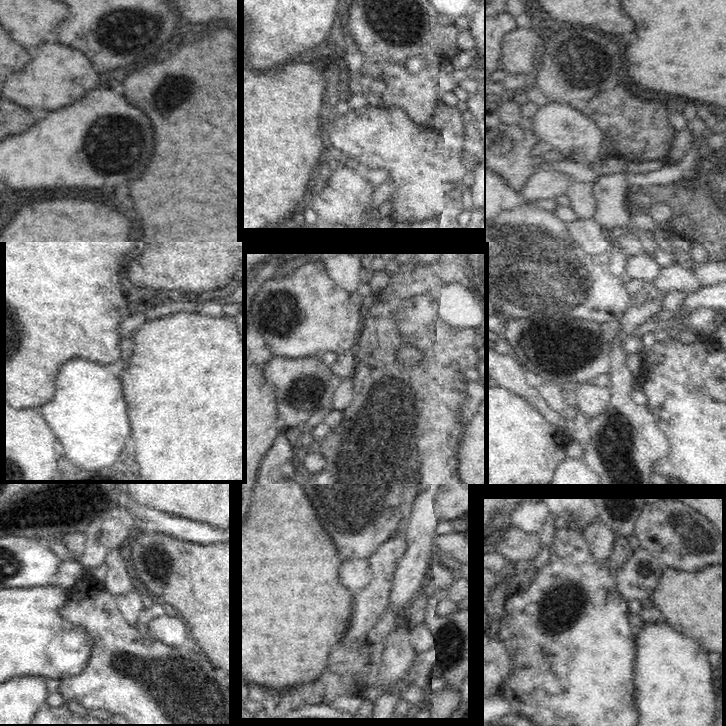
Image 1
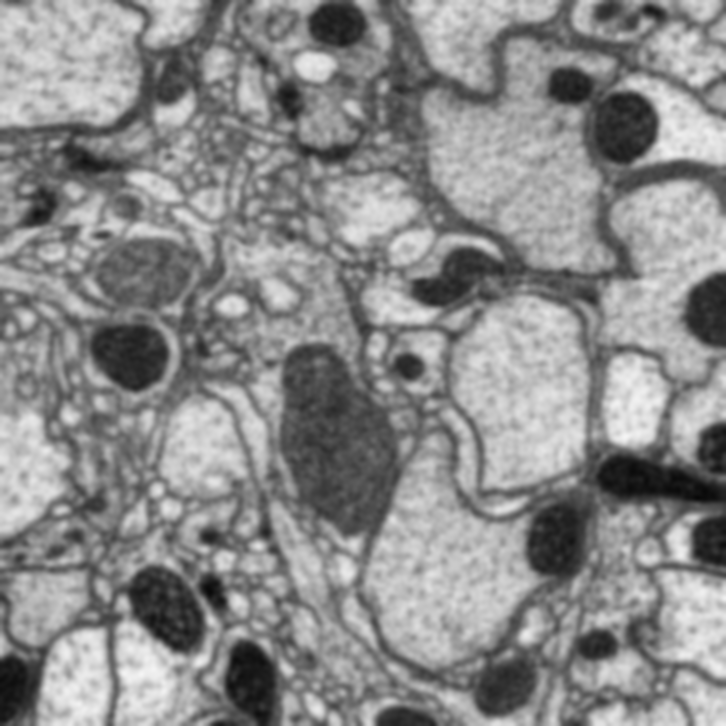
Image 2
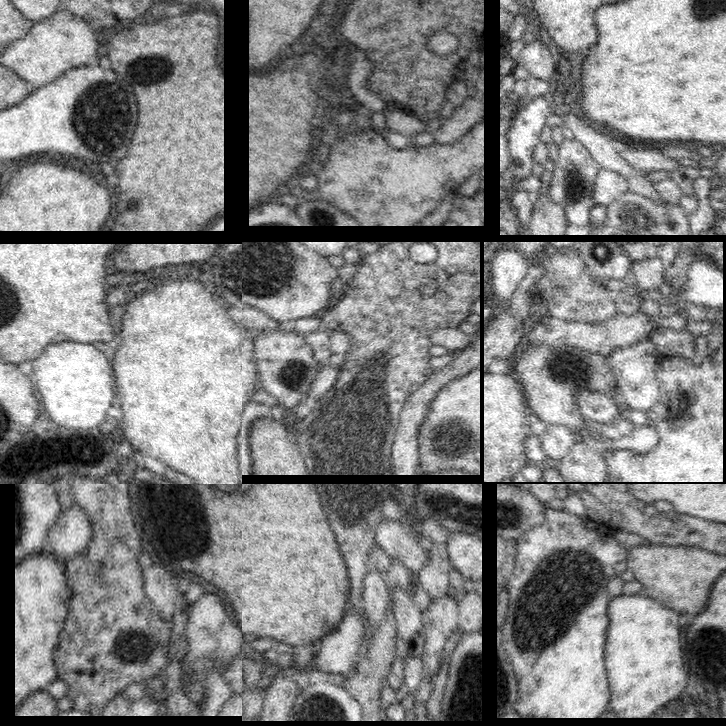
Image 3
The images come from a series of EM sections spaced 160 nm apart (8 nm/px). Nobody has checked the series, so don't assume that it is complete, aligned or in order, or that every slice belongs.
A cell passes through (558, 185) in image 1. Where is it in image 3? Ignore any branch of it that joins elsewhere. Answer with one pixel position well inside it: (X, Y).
(609, 185)

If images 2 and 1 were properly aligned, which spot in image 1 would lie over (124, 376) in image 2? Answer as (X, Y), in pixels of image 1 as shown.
(567, 368)

